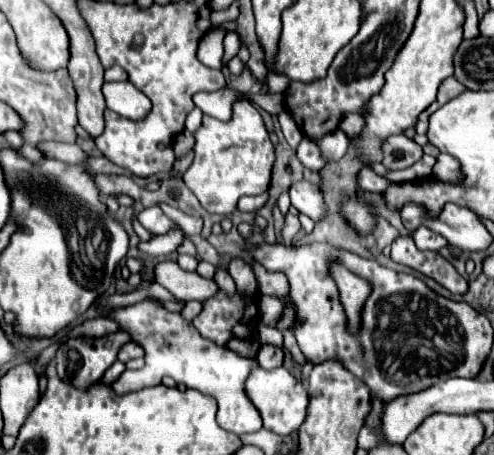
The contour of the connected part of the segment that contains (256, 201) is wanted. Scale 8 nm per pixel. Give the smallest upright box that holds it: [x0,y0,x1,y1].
[239,194,267,212]

